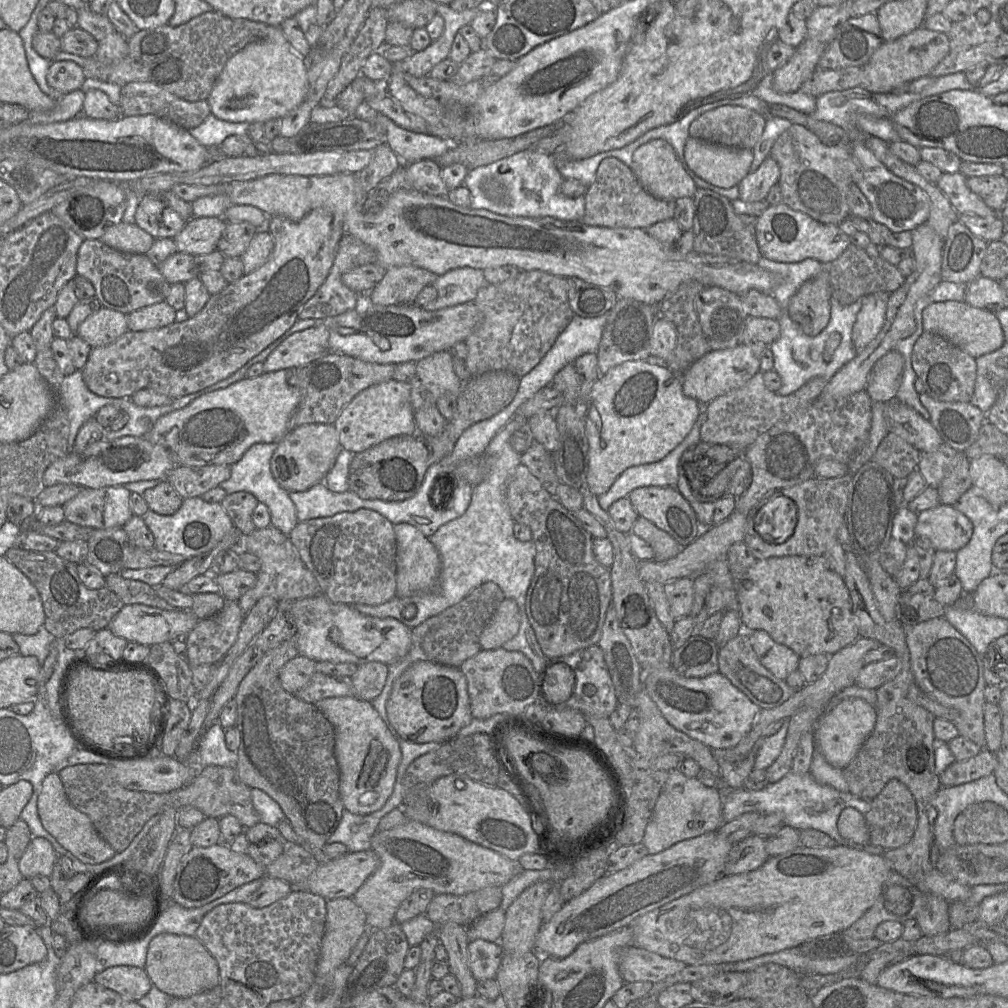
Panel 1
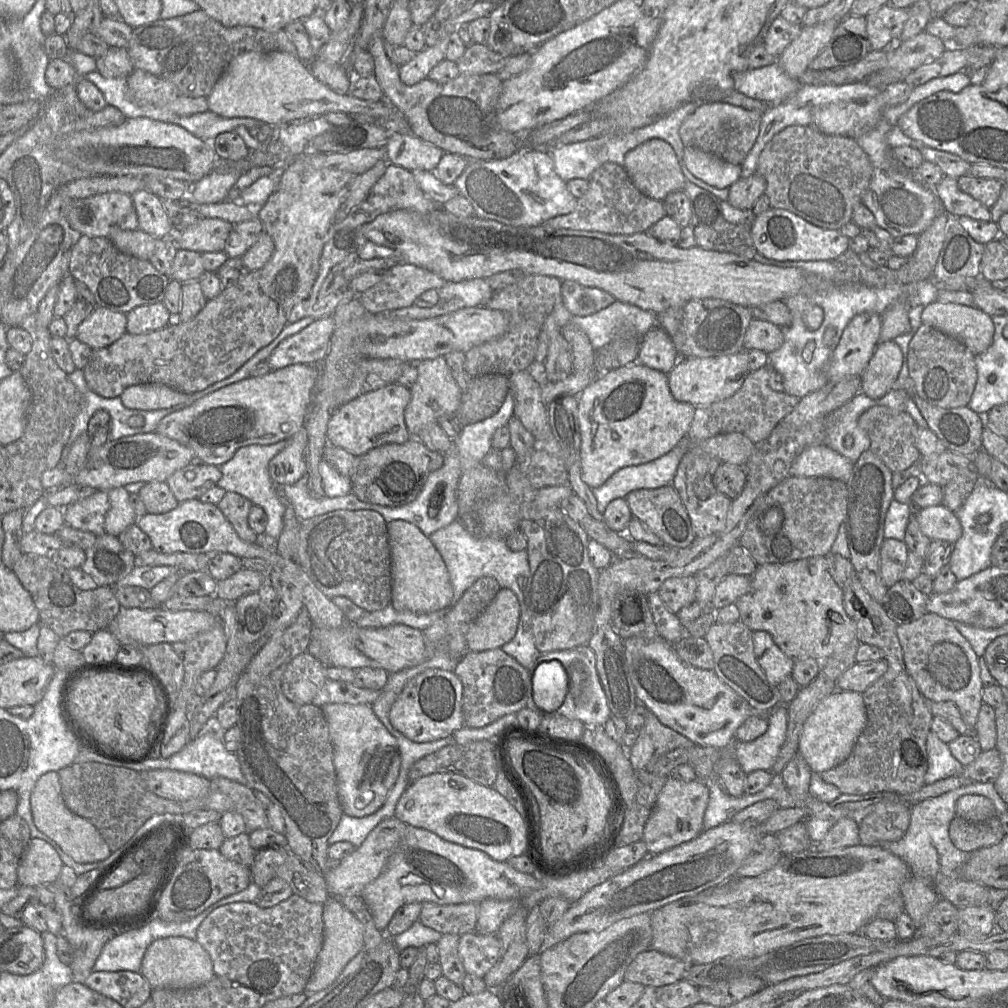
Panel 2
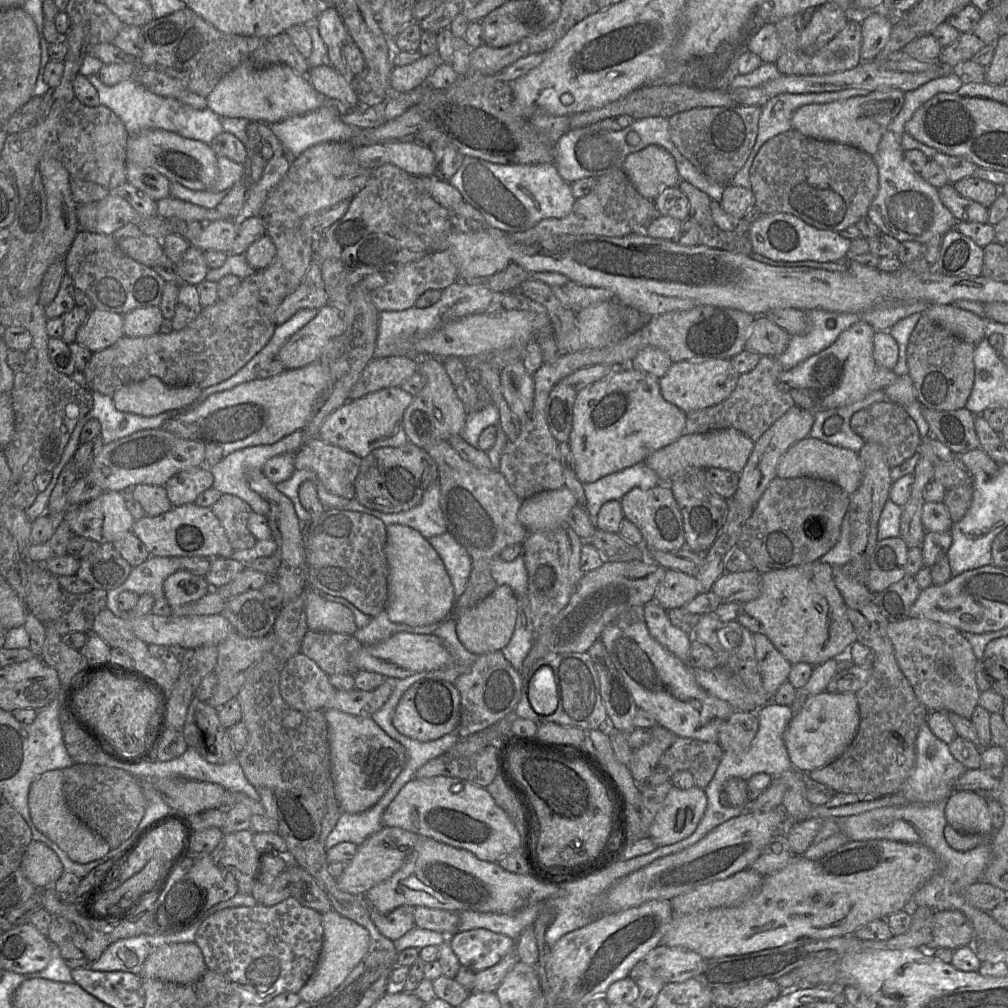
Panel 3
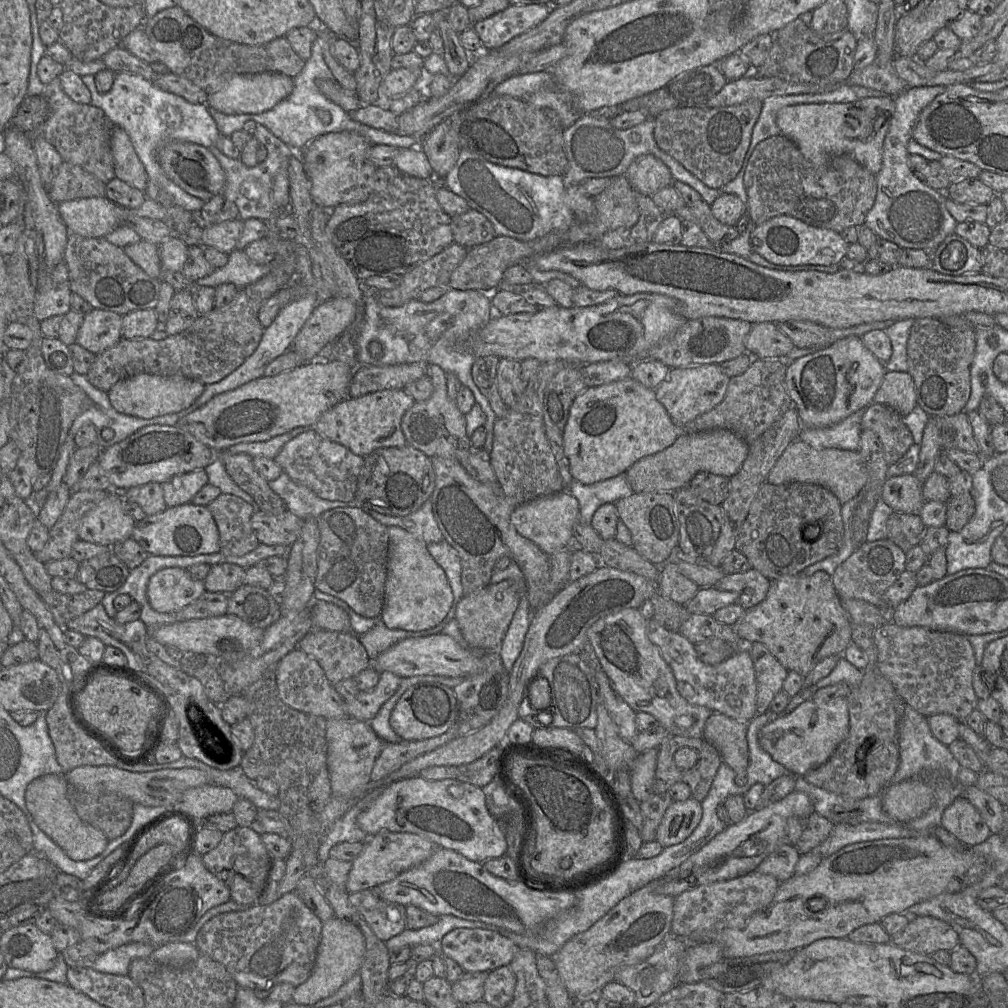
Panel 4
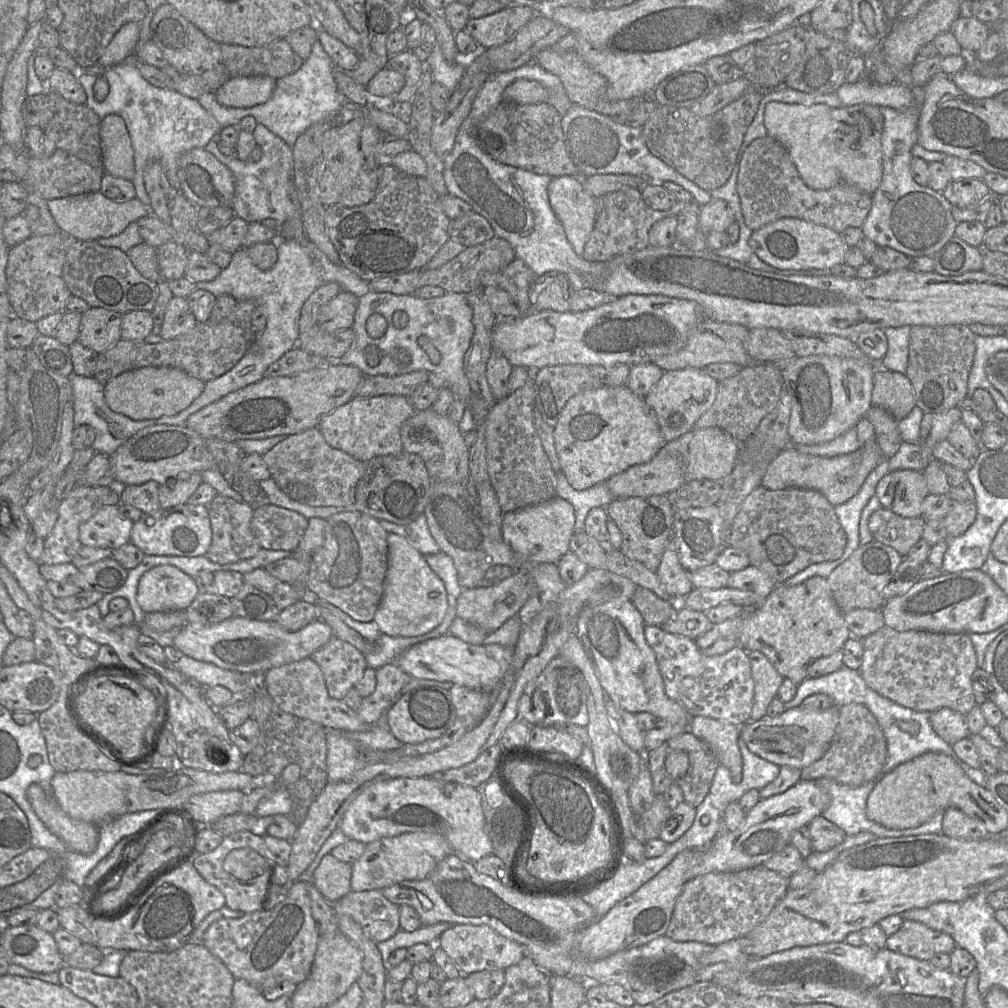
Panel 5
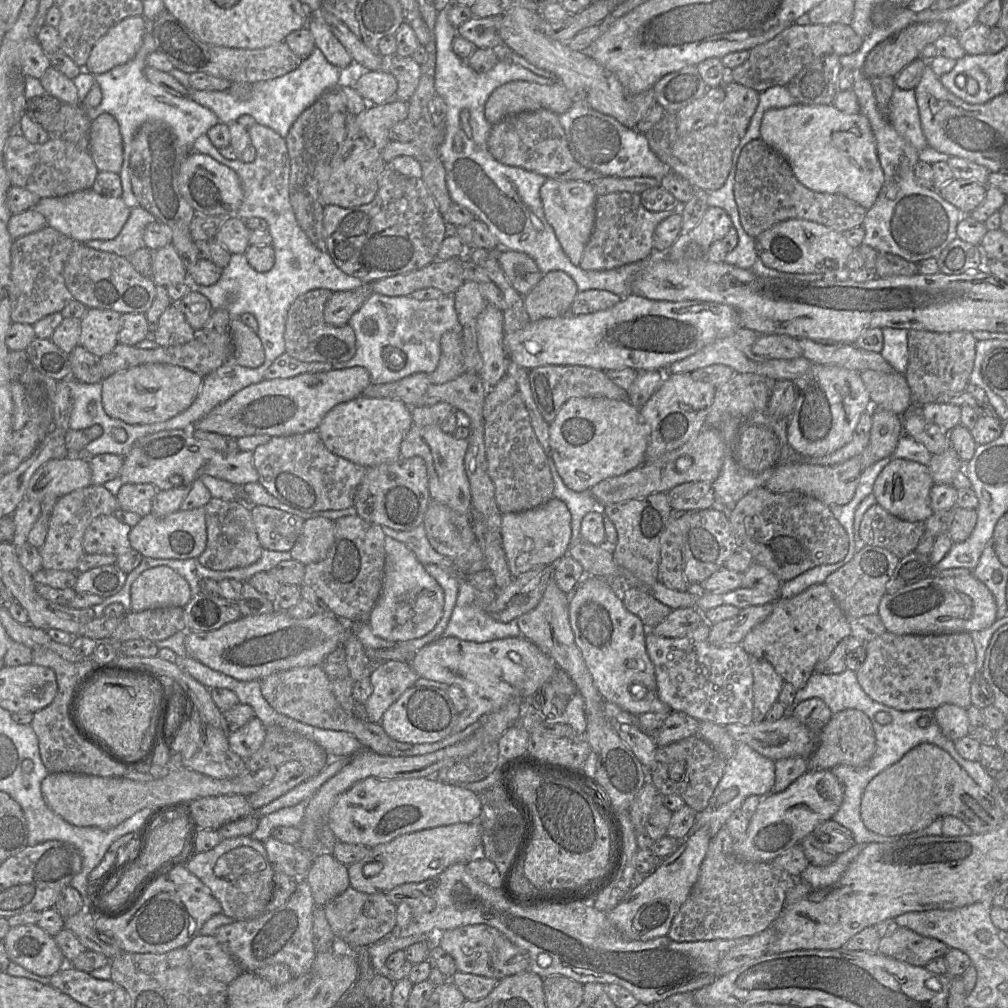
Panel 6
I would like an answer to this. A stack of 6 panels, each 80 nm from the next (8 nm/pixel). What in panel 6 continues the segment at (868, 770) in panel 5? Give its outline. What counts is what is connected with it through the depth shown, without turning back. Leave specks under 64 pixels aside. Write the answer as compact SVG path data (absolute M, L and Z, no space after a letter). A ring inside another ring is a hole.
M846 709L832 714L830 720L817 735L817 745L809 757L808 770L832 770L838 765L865 767L876 750L876 737L869 717L860 710Z

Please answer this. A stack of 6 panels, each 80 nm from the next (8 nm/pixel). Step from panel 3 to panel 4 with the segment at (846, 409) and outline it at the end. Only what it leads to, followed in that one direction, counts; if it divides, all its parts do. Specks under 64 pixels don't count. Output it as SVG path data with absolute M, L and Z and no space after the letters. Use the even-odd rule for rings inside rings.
M863 407L840 422L824 428L802 428L798 440L811 447L859 451L860 423L867 407Z

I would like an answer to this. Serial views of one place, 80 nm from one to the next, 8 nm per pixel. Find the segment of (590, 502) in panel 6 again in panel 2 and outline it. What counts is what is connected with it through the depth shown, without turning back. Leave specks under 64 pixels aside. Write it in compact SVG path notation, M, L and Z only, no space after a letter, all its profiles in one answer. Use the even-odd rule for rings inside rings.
M687 436L674 449L656 460L616 471L603 485L592 489L598 511L602 514L611 501L625 499L632 491L671 485L677 466L690 446L691 441Z

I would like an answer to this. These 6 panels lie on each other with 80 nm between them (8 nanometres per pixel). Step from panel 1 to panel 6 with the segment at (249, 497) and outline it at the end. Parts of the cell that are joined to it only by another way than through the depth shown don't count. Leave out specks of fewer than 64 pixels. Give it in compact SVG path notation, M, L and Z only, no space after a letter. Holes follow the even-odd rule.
M212 498L205 506L207 544L197 558L204 567L225 571L247 567L259 560L262 546L258 540L251 515L251 507L238 500Z

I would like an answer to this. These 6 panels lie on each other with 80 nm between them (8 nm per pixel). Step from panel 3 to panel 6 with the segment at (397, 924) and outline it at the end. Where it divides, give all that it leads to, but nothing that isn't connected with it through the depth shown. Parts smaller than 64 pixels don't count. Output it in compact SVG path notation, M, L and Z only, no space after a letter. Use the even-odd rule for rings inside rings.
M348 887L324 906L327 921L340 946L368 948L396 928L396 906L390 903L384 893L367 894Z

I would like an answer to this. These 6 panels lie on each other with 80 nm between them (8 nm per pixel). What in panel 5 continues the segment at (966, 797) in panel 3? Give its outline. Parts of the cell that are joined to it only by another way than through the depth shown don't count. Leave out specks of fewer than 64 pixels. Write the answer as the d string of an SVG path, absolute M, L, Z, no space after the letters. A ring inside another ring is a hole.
M950 807L943 813L942 833L965 840L980 840L989 836L982 823L955 807Z

